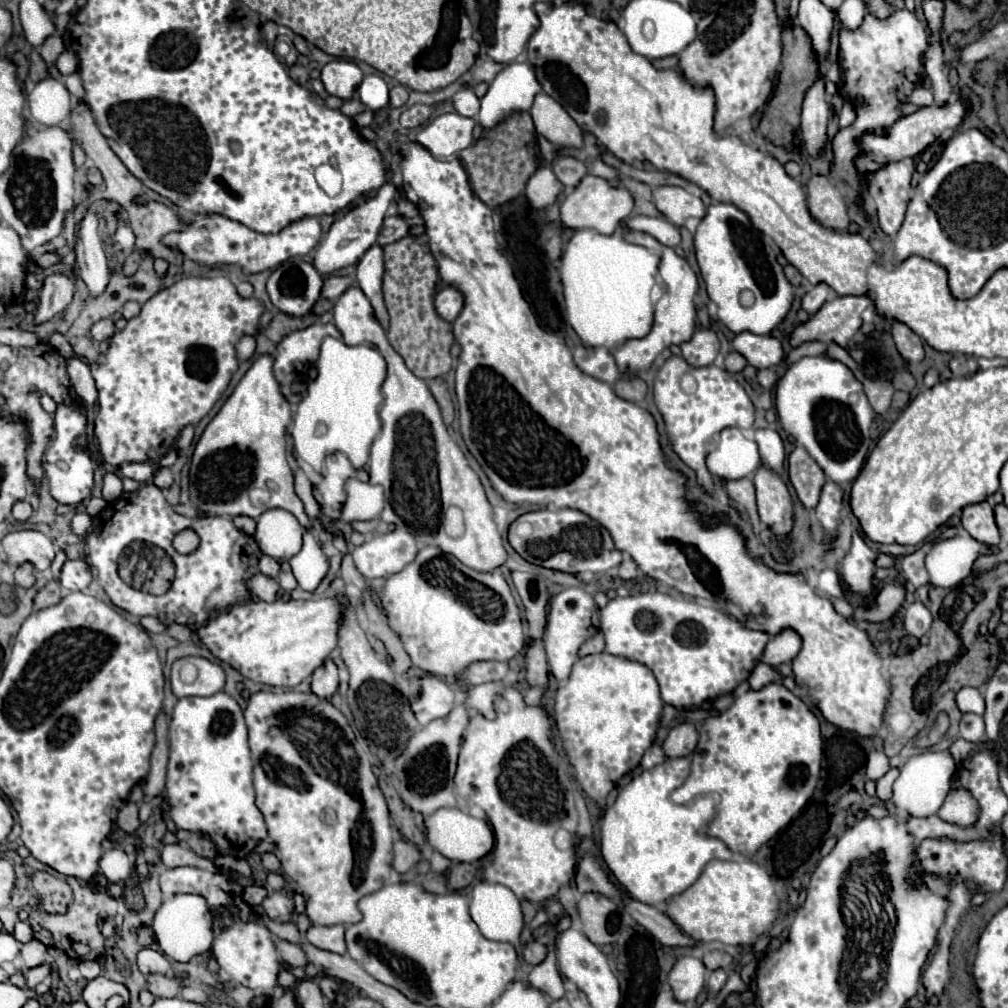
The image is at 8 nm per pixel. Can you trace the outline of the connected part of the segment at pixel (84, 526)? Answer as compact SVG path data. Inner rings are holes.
M77 512L73 518L71 518L71 530L89 530L91 528L91 518L83 512Z

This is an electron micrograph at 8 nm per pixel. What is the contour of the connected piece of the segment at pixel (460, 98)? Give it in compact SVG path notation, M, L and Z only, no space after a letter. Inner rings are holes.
M465 88L453 96L453 106L463 116L477 116L479 112L479 98L471 88Z

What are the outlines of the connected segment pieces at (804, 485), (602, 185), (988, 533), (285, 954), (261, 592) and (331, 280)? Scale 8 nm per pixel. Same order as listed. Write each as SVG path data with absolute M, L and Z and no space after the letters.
M797 446L789 456L789 478L803 506L815 508L821 488L825 484L825 474L819 464L809 456L809 452L805 452L803 446Z
M587 174L571 194L567 194L561 202L561 222L571 230L591 228L599 234L613 234L617 224L625 220L633 210L633 198L625 188L615 188L607 180Z
M989 502L971 504L963 510L961 516L963 528L979 542L983 544L999 544L999 528L995 524L995 512Z
M275 938L275 944L277 944L277 952L281 956L283 962L287 962L289 966L305 966L307 964L307 958L305 958L305 952L301 950L299 944L291 944L287 940L279 940Z
M257 572L255 576L251 576L249 580L249 588L253 594L257 594L263 602L275 602L277 594L279 594L279 582L271 576L265 576L261 572Z
M329 276L327 282L323 284L323 290L321 290L321 298L327 298L331 302L335 302L347 288L351 286L351 280L349 278L337 278L337 276Z

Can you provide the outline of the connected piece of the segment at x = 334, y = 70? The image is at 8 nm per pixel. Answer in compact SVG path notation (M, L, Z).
M335 60L321 70L321 80L331 96L351 100L363 80L363 72L349 60Z

